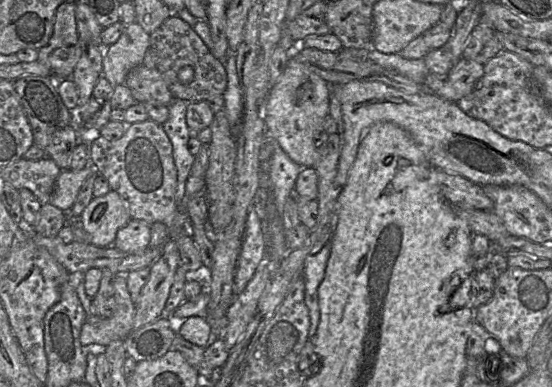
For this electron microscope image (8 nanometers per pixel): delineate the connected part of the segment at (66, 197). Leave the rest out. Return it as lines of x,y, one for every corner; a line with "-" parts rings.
93,165
80,171
63,170
56,179
49,204
63,212
70,212
83,183
95,172

